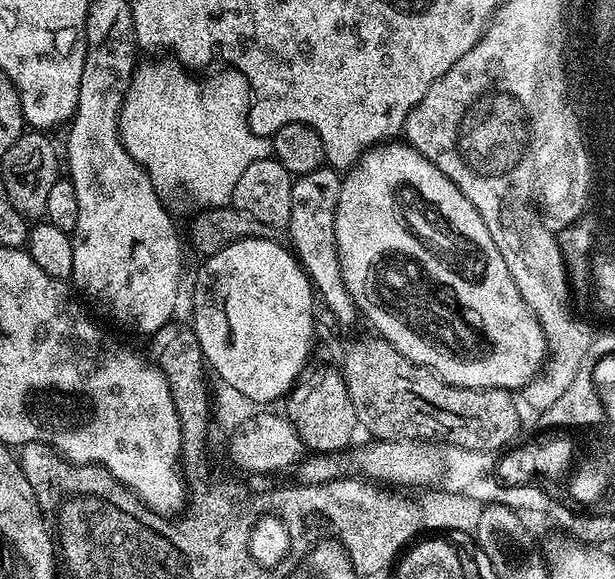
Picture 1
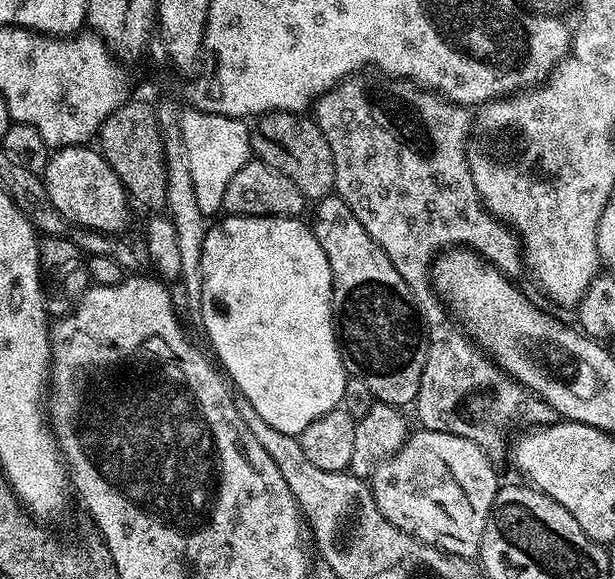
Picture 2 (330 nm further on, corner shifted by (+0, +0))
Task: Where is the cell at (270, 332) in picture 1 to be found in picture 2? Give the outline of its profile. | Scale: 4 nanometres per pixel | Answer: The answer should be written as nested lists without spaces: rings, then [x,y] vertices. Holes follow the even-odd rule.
[[[225,215],[223,219],[221,224],[212,224],[207,229],[205,245],[202,246],[201,270],[204,281],[202,282],[199,323],[204,323],[204,332],[208,335],[213,350],[216,351],[215,359],[219,367],[223,369],[227,379],[234,387],[250,402],[250,406],[254,406],[254,410],[258,410],[258,414],[262,414],[262,418],[270,426],[274,426],[274,430],[282,430],[282,434],[299,437],[300,432],[306,430],[310,422],[314,422],[314,418],[322,418],[322,414],[341,407],[343,391],[349,378],[348,370],[344,367],[342,344],[338,339],[338,329],[332,314],[332,275],[330,274],[330,262],[326,258],[326,250],[318,246],[318,238],[314,238],[311,227],[300,218]]]

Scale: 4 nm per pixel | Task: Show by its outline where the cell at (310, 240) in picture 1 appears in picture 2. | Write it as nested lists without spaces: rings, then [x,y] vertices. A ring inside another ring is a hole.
[[[323,196],[313,208],[310,227],[330,262],[332,314],[343,341],[344,367],[349,377],[366,382],[377,401],[411,405],[418,394],[428,349],[414,294],[341,196]]]

